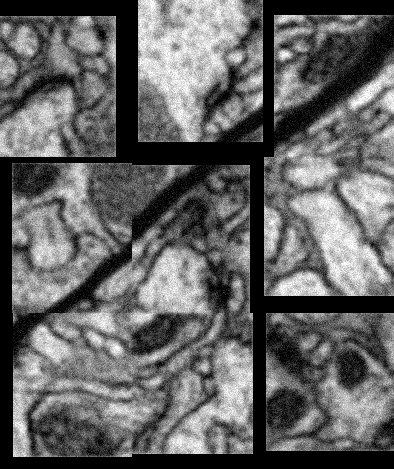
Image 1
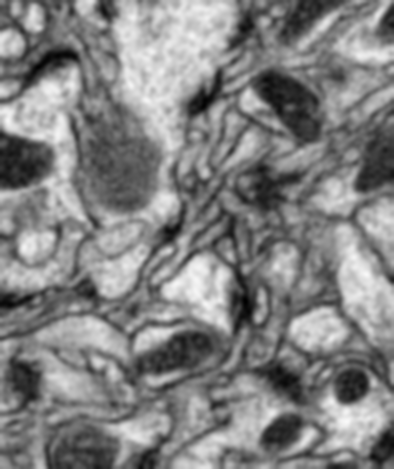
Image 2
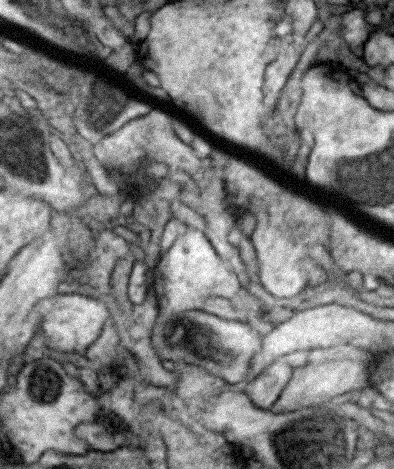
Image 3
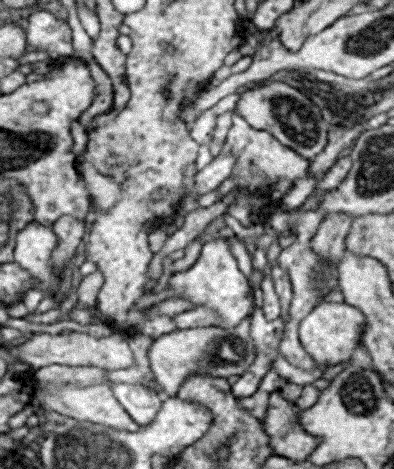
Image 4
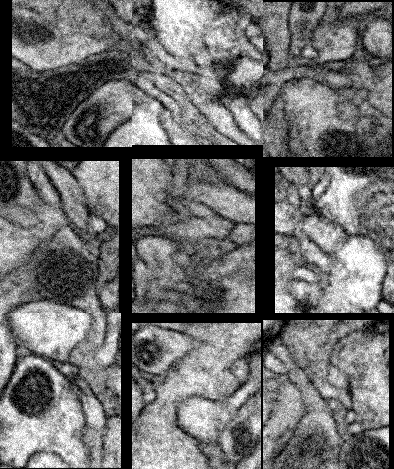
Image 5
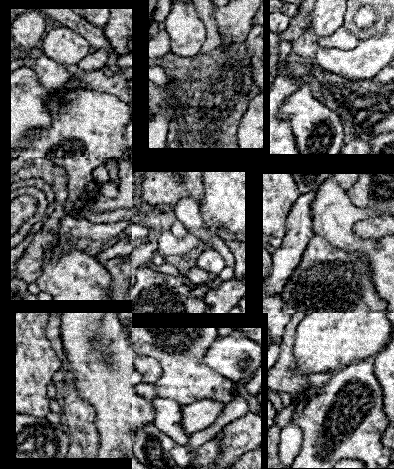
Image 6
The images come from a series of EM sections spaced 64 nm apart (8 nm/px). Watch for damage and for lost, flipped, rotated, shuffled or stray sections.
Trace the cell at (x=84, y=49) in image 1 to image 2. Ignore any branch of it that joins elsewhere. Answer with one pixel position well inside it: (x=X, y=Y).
(x=100, y=20)

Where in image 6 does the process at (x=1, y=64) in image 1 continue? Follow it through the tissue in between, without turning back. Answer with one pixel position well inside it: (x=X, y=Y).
(x=27, y=31)

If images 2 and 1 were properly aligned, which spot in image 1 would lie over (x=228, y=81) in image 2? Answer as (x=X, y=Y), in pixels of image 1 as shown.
(x=241, y=80)

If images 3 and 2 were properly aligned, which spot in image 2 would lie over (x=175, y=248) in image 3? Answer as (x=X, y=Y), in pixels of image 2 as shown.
(x=224, y=265)

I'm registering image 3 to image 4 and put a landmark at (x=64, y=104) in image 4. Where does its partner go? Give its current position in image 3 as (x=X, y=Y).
(x=317, y=123)

